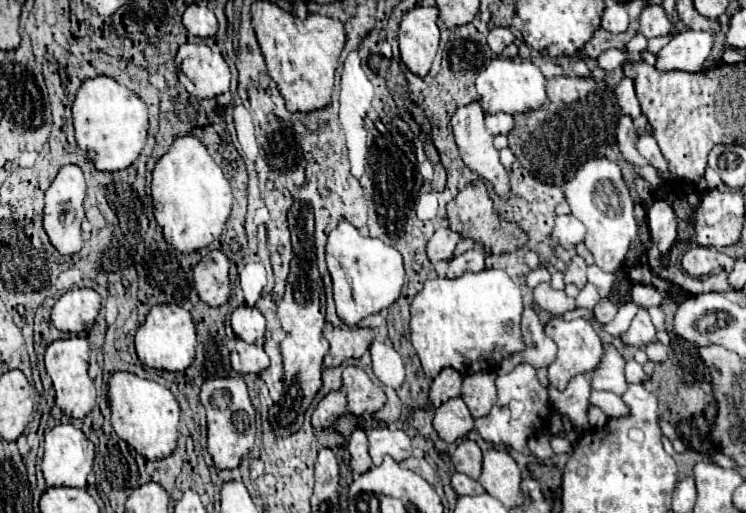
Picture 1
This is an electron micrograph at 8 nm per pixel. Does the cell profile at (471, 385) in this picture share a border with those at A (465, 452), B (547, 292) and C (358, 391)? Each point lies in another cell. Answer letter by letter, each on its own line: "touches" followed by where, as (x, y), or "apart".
A: apart
B: apart
C: apart

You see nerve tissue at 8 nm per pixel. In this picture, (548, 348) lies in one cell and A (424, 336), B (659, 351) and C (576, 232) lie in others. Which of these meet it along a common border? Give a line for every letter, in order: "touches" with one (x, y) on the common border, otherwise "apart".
A: touches (522, 339)
B: apart
C: apart

